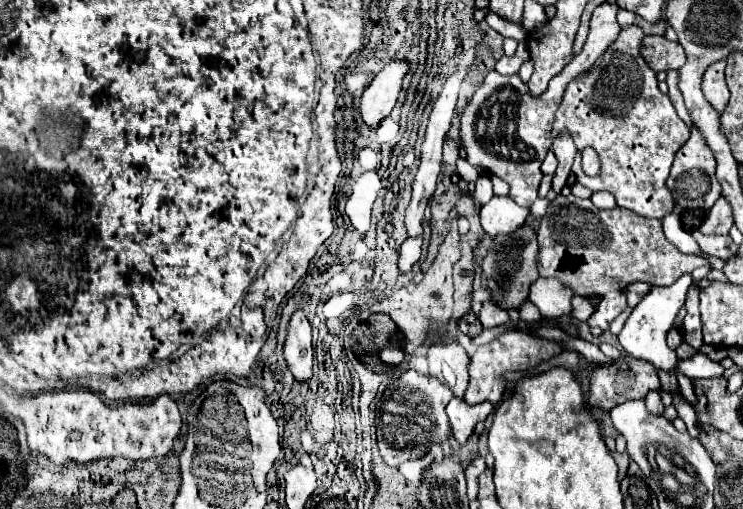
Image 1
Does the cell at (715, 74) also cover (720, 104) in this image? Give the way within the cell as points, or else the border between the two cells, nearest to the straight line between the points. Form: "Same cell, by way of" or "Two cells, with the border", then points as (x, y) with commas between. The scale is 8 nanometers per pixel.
Same cell, by way of (712, 88)

